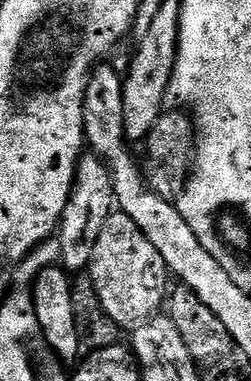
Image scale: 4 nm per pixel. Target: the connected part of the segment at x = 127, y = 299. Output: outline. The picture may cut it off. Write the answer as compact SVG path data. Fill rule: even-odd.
M113 211L102 224L86 273L94 283L94 291L98 291L106 315L121 327L137 327L151 320L165 304L170 280L168 267L138 225L124 212Z

